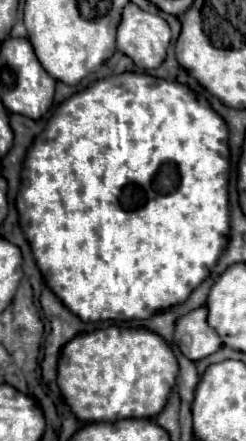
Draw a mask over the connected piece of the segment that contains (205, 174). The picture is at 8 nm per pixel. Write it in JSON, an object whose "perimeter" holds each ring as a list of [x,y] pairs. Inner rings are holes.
{"perimeter":[[[124,72],[124,74],[118,74],[118,76],[110,76],[110,78],[102,78],[98,82],[94,82],[90,88],[70,96],[68,100],[64,100],[56,112],[52,114],[52,118],[48,120],[46,124],[46,130],[34,138],[34,144],[32,148],[28,150],[26,154],[26,160],[24,160],[24,168],[22,168],[22,188],[20,188],[20,194],[16,198],[16,208],[18,208],[18,214],[20,214],[20,228],[32,248],[32,256],[48,284],[48,288],[66,304],[66,308],[76,314],[82,322],[100,322],[100,320],[142,320],[142,318],[150,318],[152,314],[160,312],[160,310],[168,310],[176,304],[182,304],[188,300],[188,296],[194,292],[194,288],[200,286],[202,280],[208,278],[212,266],[216,264],[218,256],[222,254],[222,250],[226,248],[228,244],[228,238],[230,238],[230,210],[228,210],[228,158],[230,158],[230,150],[228,150],[228,128],[226,128],[226,122],[212,110],[212,106],[208,104],[206,98],[198,96],[196,92],[192,92],[188,86],[184,84],[178,84],[178,82],[168,82],[168,80],[160,80],[160,78],[154,78],[150,74],[136,74],[136,72]],[[132,174],[136,174],[136,182],[140,182],[140,186],[132,186]],[[156,198],[160,198],[160,202],[164,202],[164,206],[148,206],[148,202],[156,202]]]}

